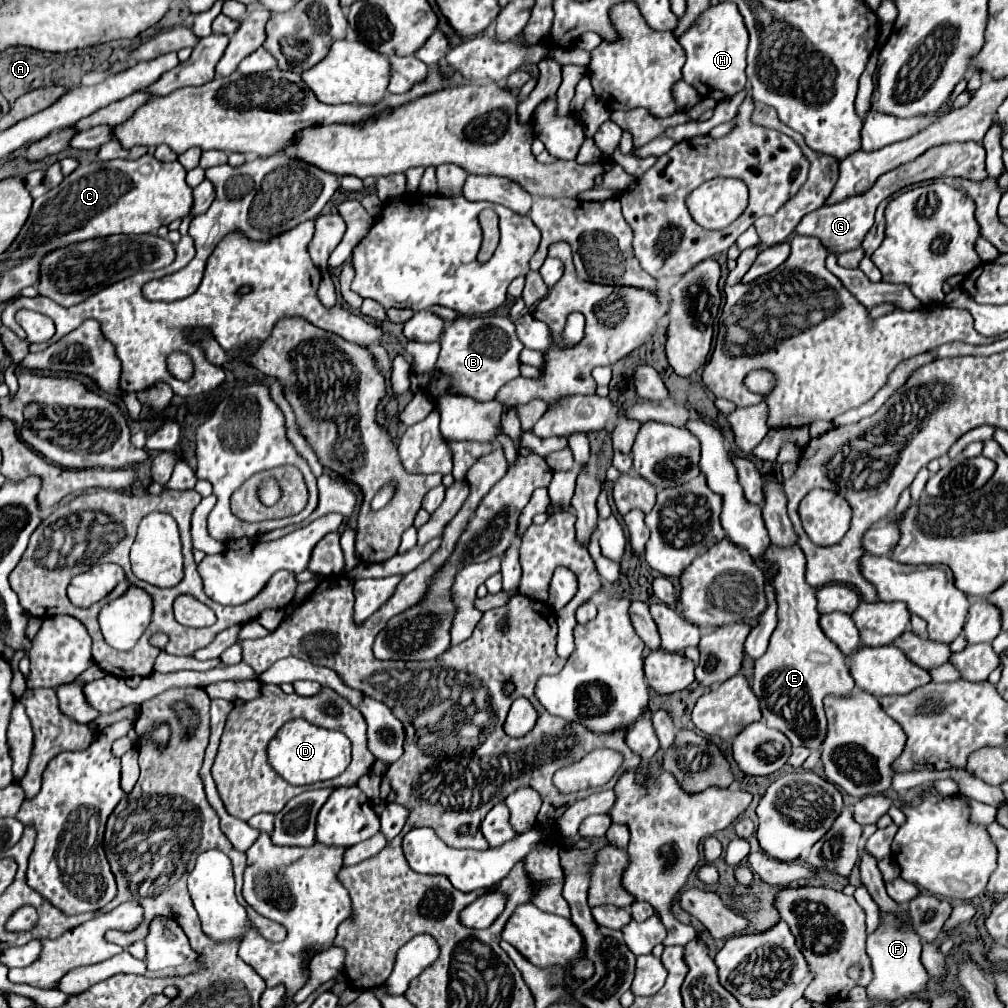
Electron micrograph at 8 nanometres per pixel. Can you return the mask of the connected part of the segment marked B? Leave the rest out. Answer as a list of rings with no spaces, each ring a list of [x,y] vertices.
[[[460,316],[454,320],[446,330],[446,336],[442,334],[442,352],[438,362],[434,364],[430,372],[430,382],[426,386],[426,394],[430,396],[432,402],[436,402],[440,396],[452,394],[452,396],[470,396],[474,400],[494,400],[498,390],[520,376],[520,352],[522,352],[522,342],[516,336],[516,326],[504,316]]]

